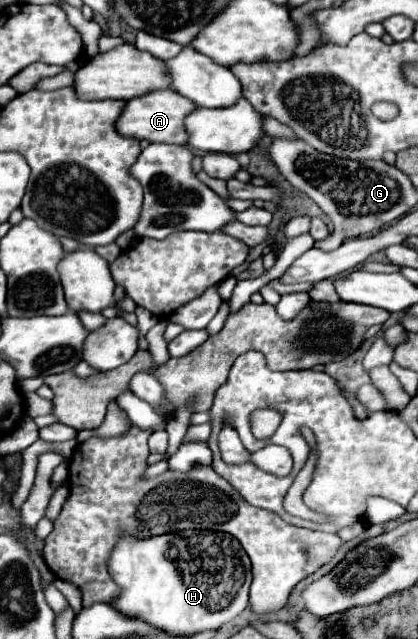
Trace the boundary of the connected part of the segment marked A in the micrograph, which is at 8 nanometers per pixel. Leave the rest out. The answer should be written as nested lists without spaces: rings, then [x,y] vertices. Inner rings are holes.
[[[156,90],[146,96],[134,98],[126,104],[122,116],[116,122],[116,128],[120,134],[138,138],[138,140],[148,140],[148,142],[166,142],[166,144],[188,144],[188,134],[184,128],[184,118],[190,114],[190,110],[196,110],[194,102],[188,98],[182,98],[174,90]]]

